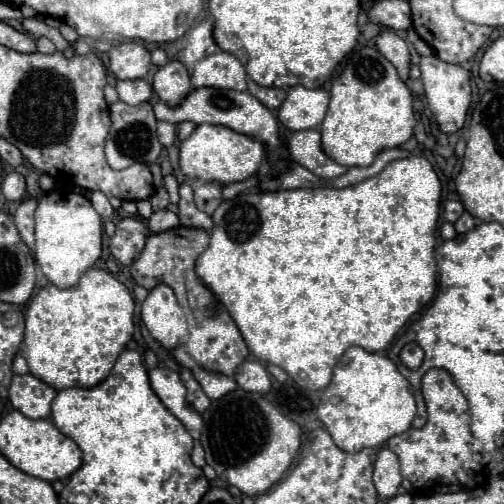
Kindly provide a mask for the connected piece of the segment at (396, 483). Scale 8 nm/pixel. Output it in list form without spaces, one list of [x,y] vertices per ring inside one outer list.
[[[382,448],[378,452],[378,460],[374,466],[374,486],[382,498],[392,498],[402,482],[398,456],[390,448]]]

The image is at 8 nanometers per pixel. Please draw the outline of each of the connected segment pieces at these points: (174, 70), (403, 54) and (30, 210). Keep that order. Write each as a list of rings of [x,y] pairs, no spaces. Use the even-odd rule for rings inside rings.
[[[170,60],[166,66],[158,68],[152,88],[162,102],[176,106],[190,92],[190,76],[184,64],[178,60]]]
[[[380,32],[376,36],[376,48],[396,66],[400,78],[408,80],[408,66],[410,66],[410,54],[406,48],[406,42],[396,36],[394,32]]]
[[[26,198],[20,202],[16,214],[14,214],[14,224],[20,232],[20,238],[32,248],[34,246],[34,210],[36,210],[38,200],[36,198]]]

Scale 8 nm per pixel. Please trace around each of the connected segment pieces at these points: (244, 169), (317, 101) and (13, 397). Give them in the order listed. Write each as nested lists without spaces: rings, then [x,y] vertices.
[[[200,124],[196,130],[180,144],[180,170],[184,176],[202,182],[240,182],[252,176],[264,156],[264,146],[248,134],[240,134],[226,126]]]
[[[292,86],[280,106],[280,122],[292,130],[310,130],[318,128],[328,110],[328,92],[322,88],[304,88]]]
[[[16,374],[10,384],[10,402],[28,418],[48,418],[56,390],[32,374]]]

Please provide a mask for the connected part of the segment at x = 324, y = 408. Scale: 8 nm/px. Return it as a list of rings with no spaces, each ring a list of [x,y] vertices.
[[[352,346],[334,366],[334,378],[322,392],[318,418],[332,434],[332,440],[348,452],[382,446],[388,438],[410,428],[417,404],[410,382],[398,372],[392,360],[378,352]]]

